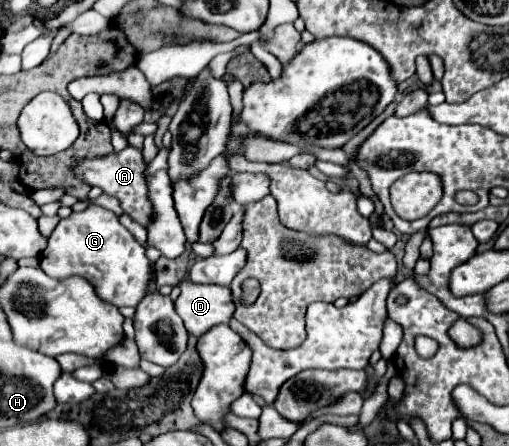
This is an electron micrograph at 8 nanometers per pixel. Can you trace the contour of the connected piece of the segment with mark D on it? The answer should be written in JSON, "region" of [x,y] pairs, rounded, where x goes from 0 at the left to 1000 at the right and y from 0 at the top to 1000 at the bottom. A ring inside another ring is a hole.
{"region":[[[356,630],[356,661],[344,675],[344,697],[360,715],[371,751],[395,756],[430,724],[450,724],[462,684],[454,652],[430,639],[375,639]]]}

